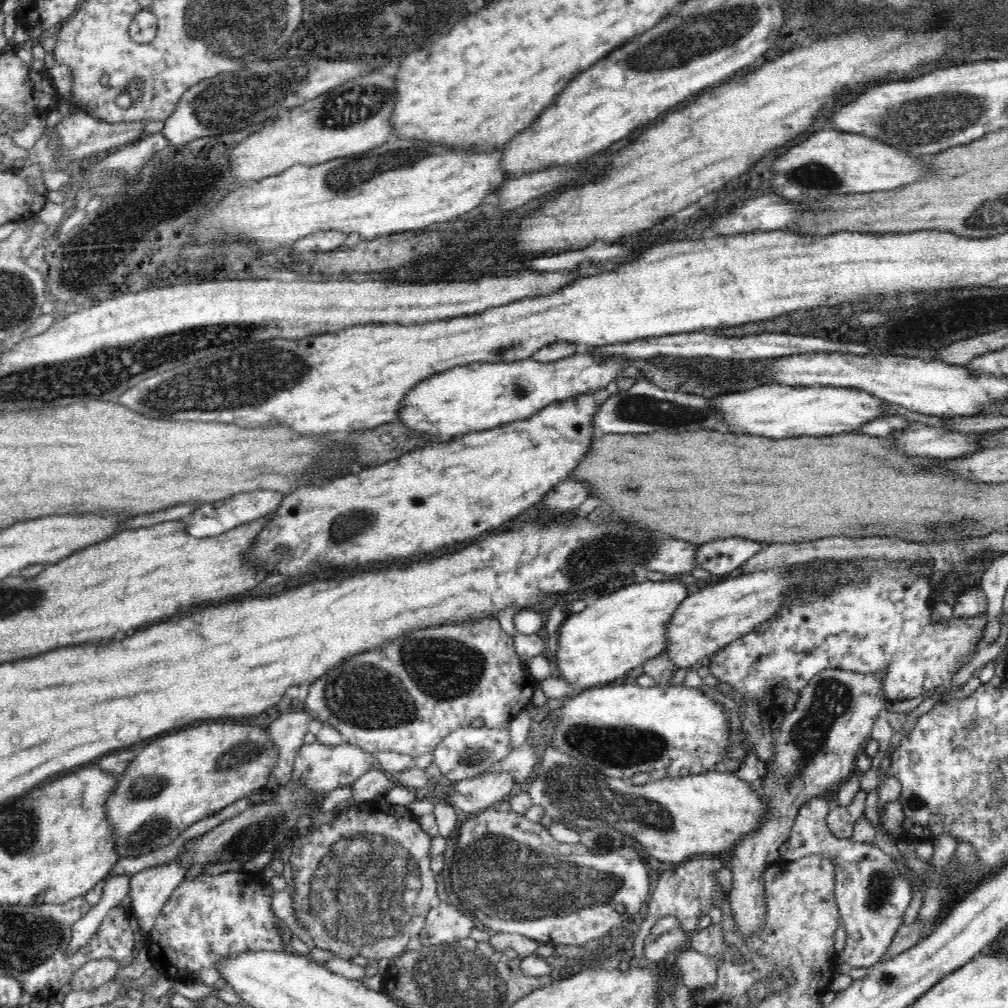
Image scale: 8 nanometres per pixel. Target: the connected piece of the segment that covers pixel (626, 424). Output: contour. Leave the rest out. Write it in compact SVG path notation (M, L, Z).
M646 379L636 381L627 391L619 390L614 394L608 394L606 389L597 390L595 399L598 412L594 416L594 426L610 434L646 434L654 430L733 432L723 424L704 395L658 388Z

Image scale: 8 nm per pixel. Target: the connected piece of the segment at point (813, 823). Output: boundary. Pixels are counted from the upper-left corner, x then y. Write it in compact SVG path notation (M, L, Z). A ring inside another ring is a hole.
M822 795L815 796L798 810L787 838L787 849L781 858L796 861L804 856L819 854L835 864L835 899L847 934L838 962L845 962L853 968L870 968L881 962L881 956L902 927L902 915L912 900L912 883L898 872L894 858L875 844L836 838L828 825L822 824L827 821L828 803Z

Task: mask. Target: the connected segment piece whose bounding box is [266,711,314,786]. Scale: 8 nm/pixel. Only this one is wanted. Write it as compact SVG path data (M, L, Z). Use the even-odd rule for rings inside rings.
M296 711L281 715L266 728L278 751L278 758L275 758L277 763L271 774L280 786L290 782L292 778L296 752L304 746L304 735L308 732L308 726L313 719L306 712Z

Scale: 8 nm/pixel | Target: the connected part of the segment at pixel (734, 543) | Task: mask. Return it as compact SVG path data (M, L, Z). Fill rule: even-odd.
M754 539L711 540L695 548L696 564L702 570L726 578L729 572L740 568L748 558L760 552L764 547L764 544L754 541Z

